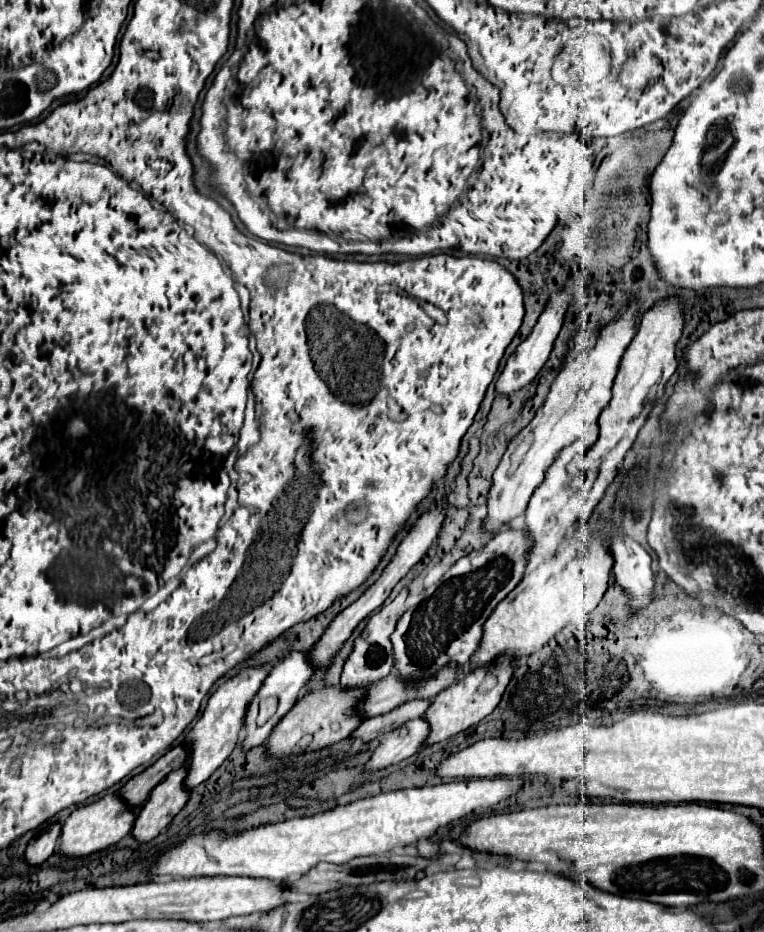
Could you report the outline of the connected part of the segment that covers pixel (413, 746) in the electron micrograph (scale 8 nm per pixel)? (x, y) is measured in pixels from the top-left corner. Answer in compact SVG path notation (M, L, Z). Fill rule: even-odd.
M418 718L418 720L408 720L400 728L388 732L380 740L372 758L364 764L364 772L378 772L382 768L388 768L392 764L398 764L410 758L422 748L422 742L428 736L428 730L430 730L428 724L422 718Z

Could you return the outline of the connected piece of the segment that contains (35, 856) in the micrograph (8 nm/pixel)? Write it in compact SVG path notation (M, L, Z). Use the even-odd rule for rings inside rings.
M52 824L36 838L32 838L24 852L24 862L28 866L42 866L50 858L50 854L54 854L58 846L58 836L60 836L60 824Z

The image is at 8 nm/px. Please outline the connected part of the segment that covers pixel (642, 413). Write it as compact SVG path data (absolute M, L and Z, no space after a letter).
M678 298L664 300L642 316L638 332L622 356L620 370L612 386L612 400L600 414L600 434L638 432L642 428L652 408L652 402L664 394L664 384L670 380L678 366L674 350L682 334L682 324L682 302Z

